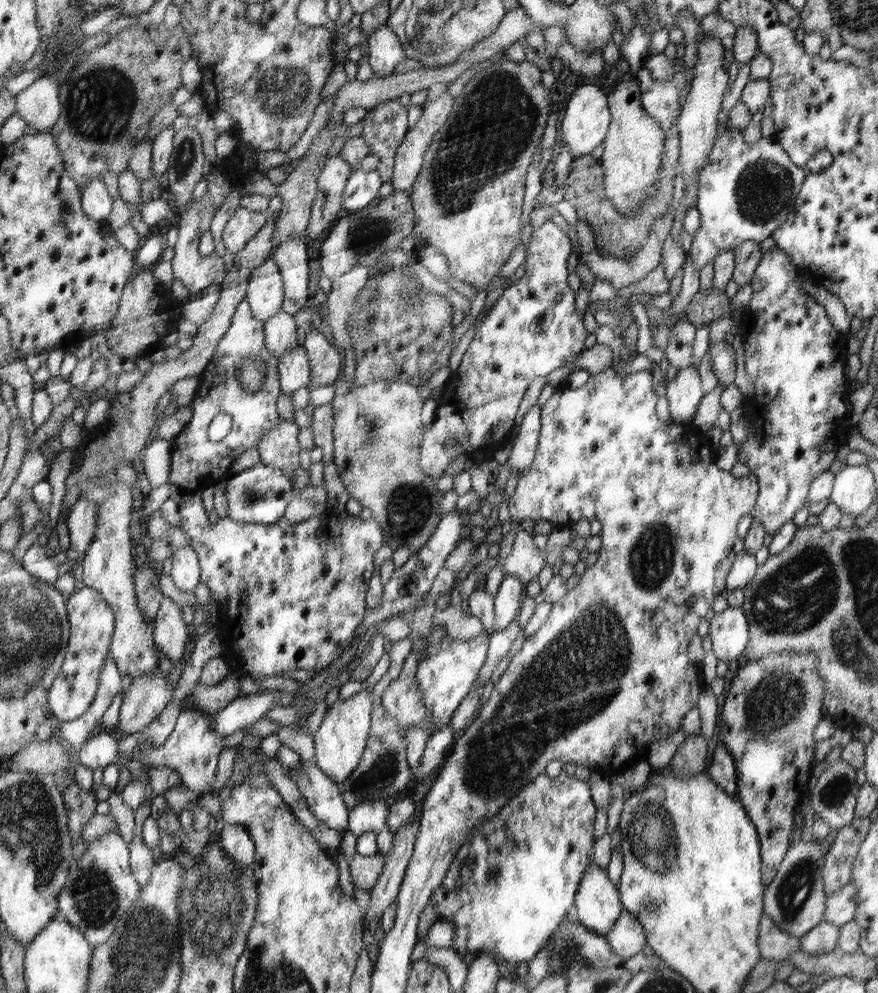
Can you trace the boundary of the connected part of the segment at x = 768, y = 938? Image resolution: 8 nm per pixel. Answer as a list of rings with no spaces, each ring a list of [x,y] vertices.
[[[766,914],[760,918],[757,946],[762,959],[782,961],[794,952],[800,952],[800,942],[794,936],[780,931]]]

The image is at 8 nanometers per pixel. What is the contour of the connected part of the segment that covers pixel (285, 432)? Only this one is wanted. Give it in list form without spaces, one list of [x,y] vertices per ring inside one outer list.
[[[279,420],[262,436],[257,447],[261,461],[268,466],[280,468],[283,473],[296,480],[294,471],[299,467],[299,427],[293,420]]]

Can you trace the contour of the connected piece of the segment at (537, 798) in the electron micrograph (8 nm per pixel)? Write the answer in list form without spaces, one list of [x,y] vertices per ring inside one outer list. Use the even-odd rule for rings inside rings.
[[[562,771],[556,778],[550,778],[545,772],[542,772],[532,782],[524,786],[511,802],[508,802],[508,808],[500,812],[500,816],[494,816],[488,820],[488,824],[480,824],[476,830],[472,831],[472,840],[467,840],[463,846],[460,846],[456,854],[454,863],[447,872],[446,879],[443,880],[442,887],[434,893],[430,904],[438,913],[439,920],[448,920],[449,924],[454,926],[453,950],[458,955],[472,954],[477,957],[484,953],[498,956],[512,965],[519,962],[531,961],[542,948],[546,947],[547,941],[559,931],[564,916],[568,914],[572,902],[575,902],[575,896],[578,893],[579,884],[584,876],[584,868],[588,864],[588,858],[592,854],[592,828],[594,828],[594,816],[596,816],[596,806],[592,802],[590,788],[587,781],[577,779],[574,775],[569,776]]]

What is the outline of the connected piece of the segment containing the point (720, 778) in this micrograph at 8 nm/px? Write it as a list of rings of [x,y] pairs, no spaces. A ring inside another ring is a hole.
[[[722,741],[716,744],[716,748],[712,752],[712,762],[708,766],[707,773],[724,791],[728,792],[728,795],[731,797],[737,796],[736,763]]]

